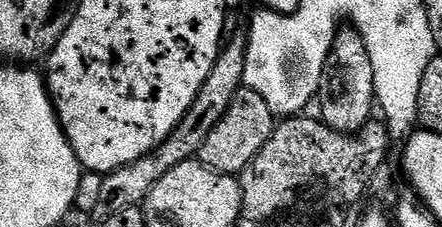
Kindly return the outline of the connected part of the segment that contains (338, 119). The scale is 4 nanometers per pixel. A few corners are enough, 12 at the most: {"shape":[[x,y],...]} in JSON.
{"shape":[[338,29],[321,76],[320,120],[360,134],[375,71],[359,31]]}

